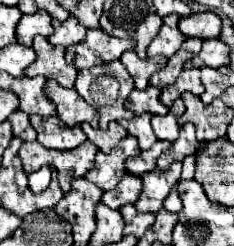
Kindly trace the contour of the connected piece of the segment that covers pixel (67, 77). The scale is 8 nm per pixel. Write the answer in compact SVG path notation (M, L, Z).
M35 37L33 39L33 49L37 53L35 63L23 71L25 77L35 77L43 75L45 79L53 79L63 87L73 87L77 79L77 67L65 61L65 49L51 45L45 37Z

